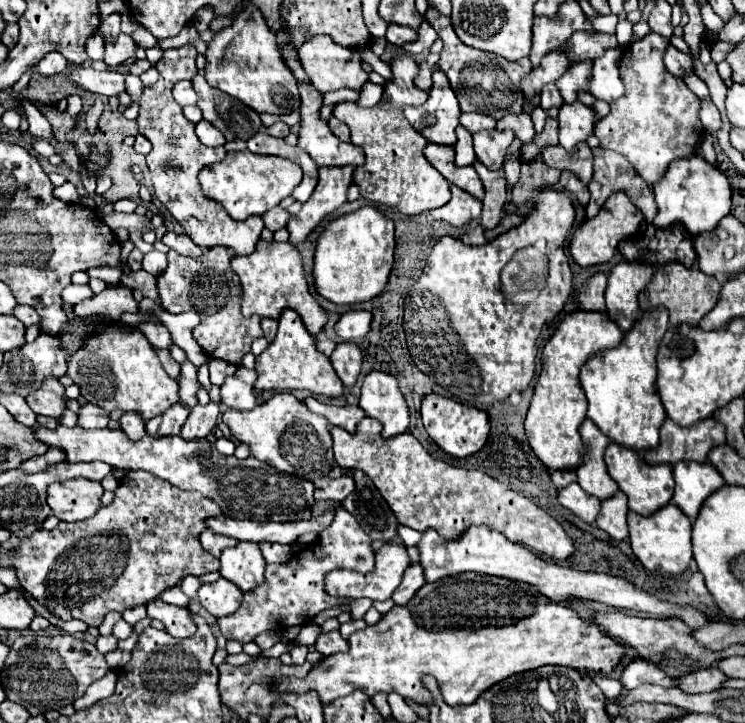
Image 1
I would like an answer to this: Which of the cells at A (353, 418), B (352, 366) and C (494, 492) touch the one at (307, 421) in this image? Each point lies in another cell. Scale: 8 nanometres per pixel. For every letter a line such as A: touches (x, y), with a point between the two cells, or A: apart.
A: touches (315, 413)
B: apart
C: touches (332, 447)

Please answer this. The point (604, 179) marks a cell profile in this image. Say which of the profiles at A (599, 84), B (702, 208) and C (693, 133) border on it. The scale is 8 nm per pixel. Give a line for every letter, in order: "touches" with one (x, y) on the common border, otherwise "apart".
A: apart
B: touches (655, 203)
C: touches (629, 163)

